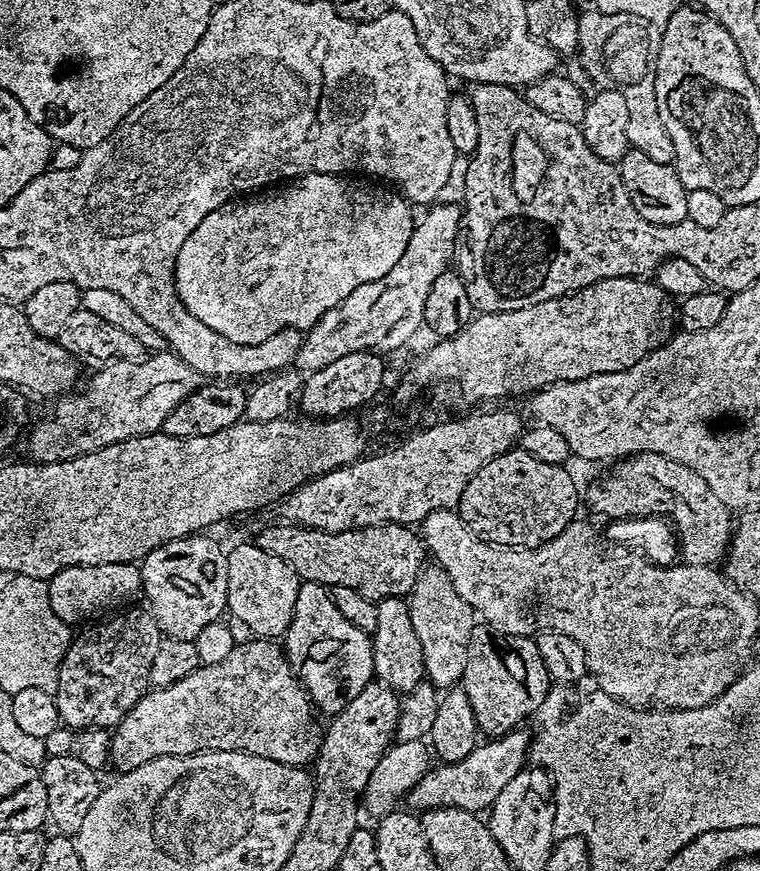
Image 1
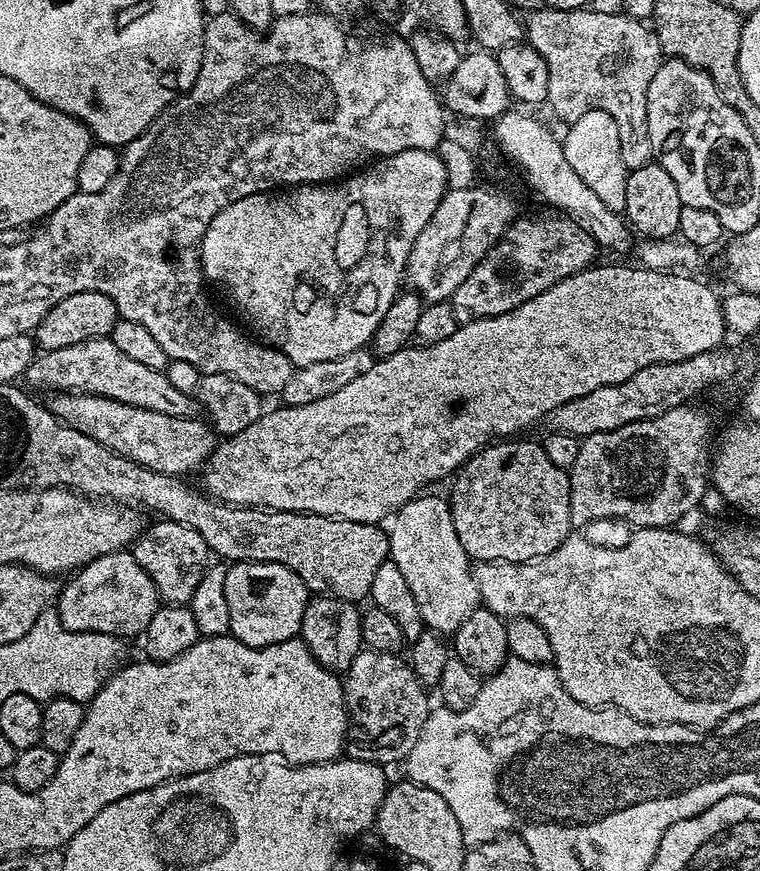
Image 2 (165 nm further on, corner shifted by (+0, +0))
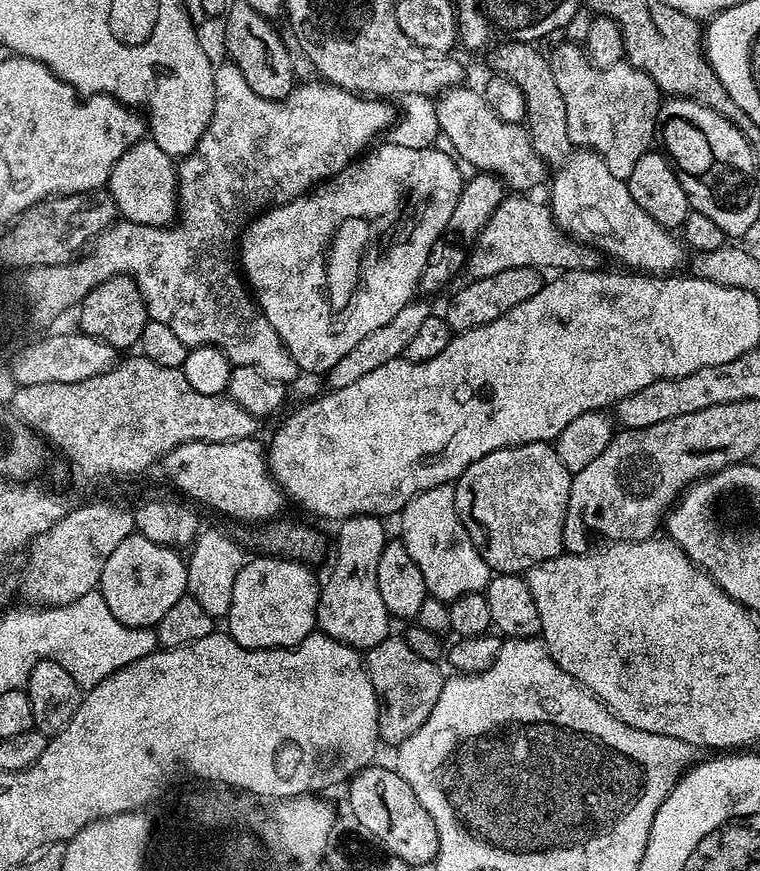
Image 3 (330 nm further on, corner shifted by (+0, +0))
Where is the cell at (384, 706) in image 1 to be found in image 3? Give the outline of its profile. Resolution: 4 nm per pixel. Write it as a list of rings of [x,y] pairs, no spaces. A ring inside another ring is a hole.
[[[389,635],[388,639],[378,642],[378,646],[367,649],[366,652],[366,663],[368,666],[368,673],[370,674],[370,682],[374,686],[376,691],[376,697],[380,700],[380,738],[381,741],[386,745],[392,744],[391,746],[400,745],[406,738],[410,738],[418,730],[418,726],[422,726],[422,722],[426,722],[426,718],[430,718],[430,710],[434,710],[434,702],[438,702],[438,694],[442,694],[442,686],[446,679],[445,673],[440,673],[441,670],[434,662],[426,662],[426,658],[418,658],[418,654],[414,654],[414,650],[410,648],[406,641],[403,640],[399,635]]]

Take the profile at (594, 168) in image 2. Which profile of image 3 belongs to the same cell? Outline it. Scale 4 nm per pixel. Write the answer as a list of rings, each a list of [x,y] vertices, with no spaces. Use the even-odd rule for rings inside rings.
[[[573,151],[572,157],[555,172],[550,207],[561,232],[590,242],[605,257],[613,256],[620,263],[617,265],[640,274],[672,274],[679,269],[676,267],[684,260],[685,245],[634,202],[627,183],[610,174],[610,166],[602,162],[597,152]]]

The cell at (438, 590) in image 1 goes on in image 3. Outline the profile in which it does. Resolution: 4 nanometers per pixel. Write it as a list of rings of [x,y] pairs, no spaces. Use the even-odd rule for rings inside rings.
[[[452,484],[434,486],[415,496],[399,513],[399,520],[400,528],[404,531],[404,549],[410,558],[414,558],[418,570],[422,570],[429,597],[451,602],[466,594],[487,589],[488,581],[494,573],[482,554],[478,554],[470,534],[466,534],[466,526],[462,526],[458,518],[456,490]]]

